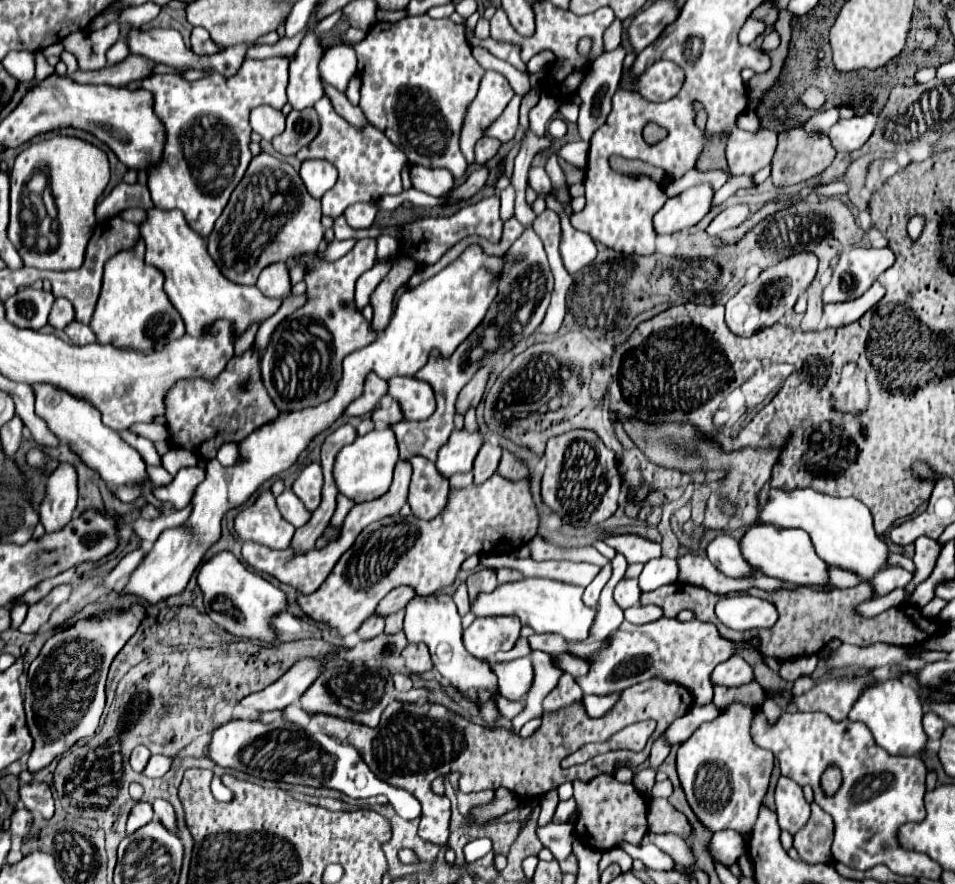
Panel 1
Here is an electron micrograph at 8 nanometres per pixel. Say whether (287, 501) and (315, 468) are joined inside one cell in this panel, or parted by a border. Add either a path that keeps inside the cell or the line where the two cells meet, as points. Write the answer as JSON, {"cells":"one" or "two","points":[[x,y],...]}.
{"cells":"two","points":[[291,488],[293,490],[293,493],[295,493],[295,495],[297,495],[297,497],[301,499],[303,505],[305,505],[305,507],[312,512]]}

